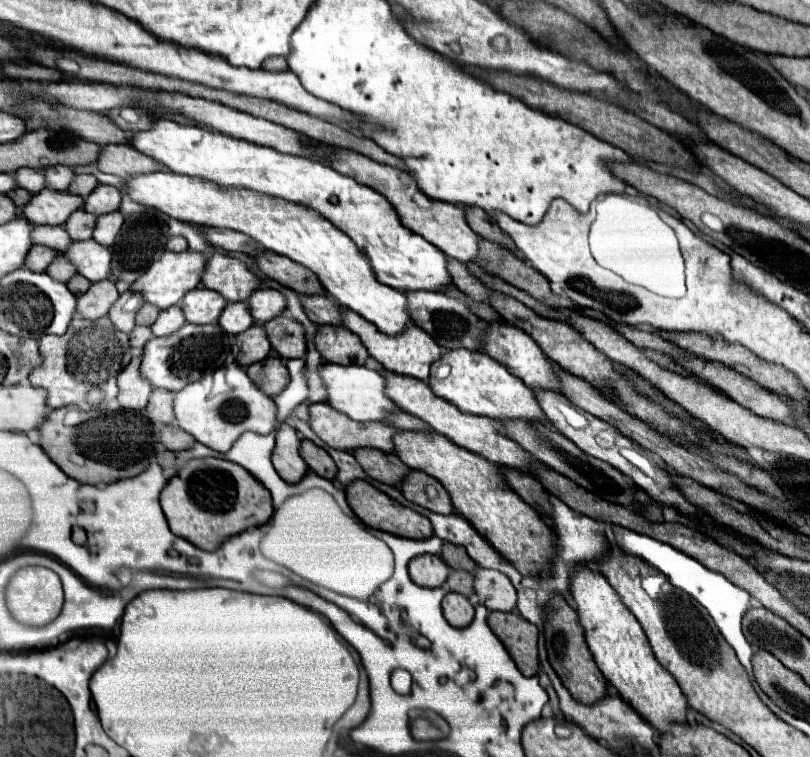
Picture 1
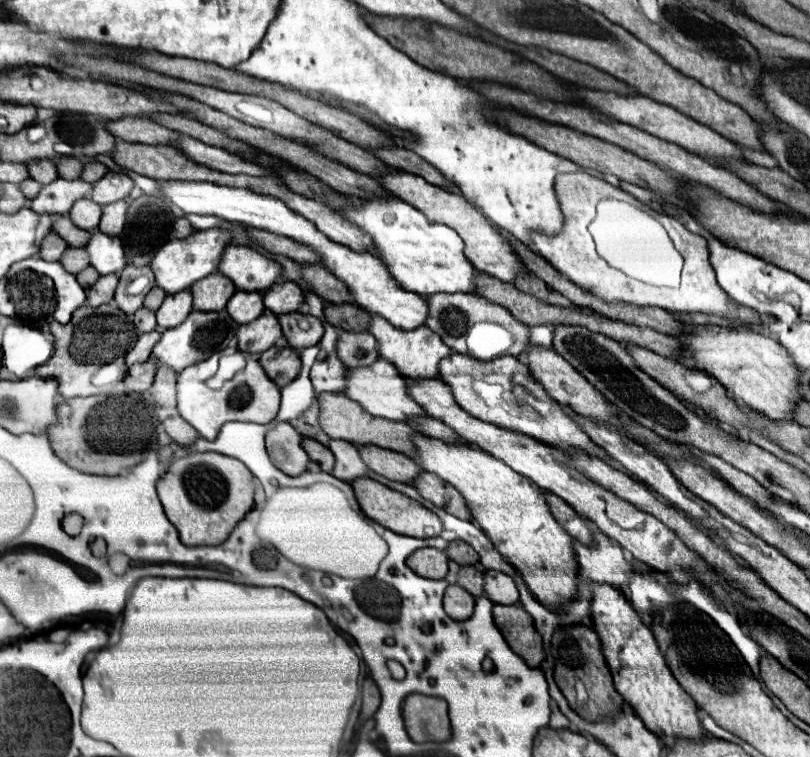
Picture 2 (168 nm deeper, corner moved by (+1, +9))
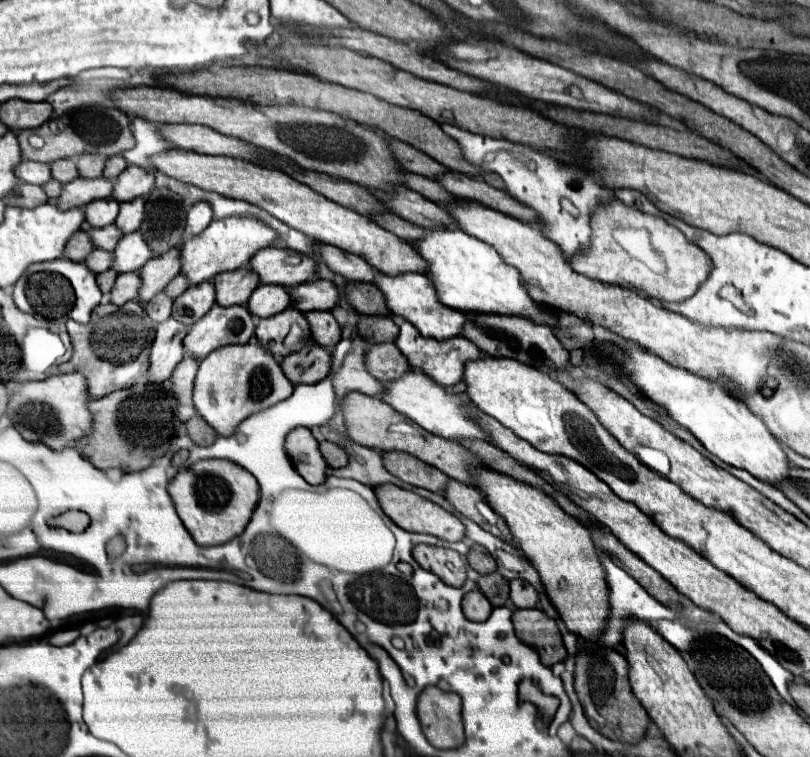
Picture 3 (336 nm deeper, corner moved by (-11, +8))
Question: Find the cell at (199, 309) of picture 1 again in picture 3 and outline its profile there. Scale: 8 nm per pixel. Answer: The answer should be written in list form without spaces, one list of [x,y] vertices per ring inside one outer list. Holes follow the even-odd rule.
[[[238,268],[232,272],[222,272],[214,278],[216,284],[216,302],[220,306],[246,304],[254,288],[260,284],[260,278],[250,268]]]

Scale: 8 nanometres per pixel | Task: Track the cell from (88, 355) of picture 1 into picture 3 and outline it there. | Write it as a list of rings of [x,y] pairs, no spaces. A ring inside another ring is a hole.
[[[128,302],[122,308],[114,304],[100,304],[92,312],[88,324],[68,320],[68,334],[72,338],[72,360],[60,364],[60,372],[80,372],[88,380],[88,392],[92,398],[102,398],[114,390],[128,388],[148,370],[148,354],[154,340],[154,326],[148,314],[144,314],[140,302]],[[152,334],[152,336],[150,336]],[[146,354],[146,358],[142,358]],[[134,366],[134,372],[128,370]]]

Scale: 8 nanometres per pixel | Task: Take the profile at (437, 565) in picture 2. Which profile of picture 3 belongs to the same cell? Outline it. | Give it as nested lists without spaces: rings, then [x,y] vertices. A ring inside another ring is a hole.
[[[418,544],[412,550],[412,556],[424,570],[440,576],[448,586],[460,588],[466,582],[466,560],[450,548]]]

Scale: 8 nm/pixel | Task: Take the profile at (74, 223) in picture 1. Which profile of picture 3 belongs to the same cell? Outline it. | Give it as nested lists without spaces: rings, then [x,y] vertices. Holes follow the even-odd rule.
[[[104,198],[104,200],[94,200],[92,204],[88,204],[84,208],[84,214],[86,214],[86,222],[92,226],[92,228],[102,228],[102,226],[108,226],[116,220],[118,216],[118,202],[114,198]]]

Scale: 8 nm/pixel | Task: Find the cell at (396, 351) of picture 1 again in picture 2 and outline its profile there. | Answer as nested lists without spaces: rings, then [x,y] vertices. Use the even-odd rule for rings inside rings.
[[[372,315],[368,331],[378,341],[378,353],[380,353],[380,357],[388,359],[392,365],[396,365],[396,369],[400,371],[400,375],[410,377],[410,379],[430,379],[430,377],[436,377],[436,373],[438,373],[438,361],[450,355],[450,349],[426,325],[420,325],[416,329],[412,329],[412,331],[402,331],[402,329],[392,327],[380,315]]]

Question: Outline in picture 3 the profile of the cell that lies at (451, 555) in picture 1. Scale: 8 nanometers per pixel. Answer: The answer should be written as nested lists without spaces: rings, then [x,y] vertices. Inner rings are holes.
[[[474,544],[472,548],[470,548],[470,552],[468,552],[468,564],[476,570],[476,572],[480,572],[480,574],[490,574],[490,572],[494,572],[496,568],[498,568],[498,564],[496,564],[496,560],[484,550],[484,548],[480,548],[478,544]]]

